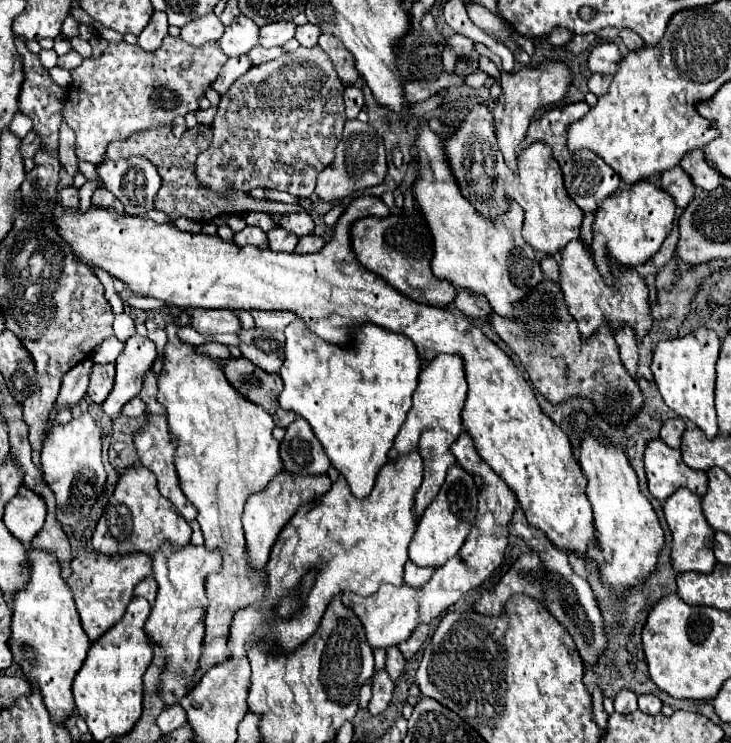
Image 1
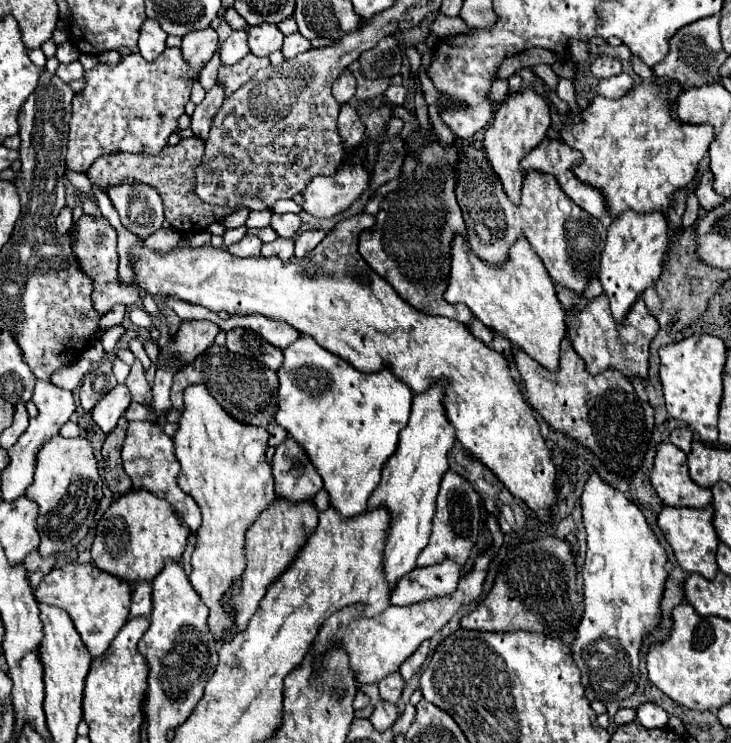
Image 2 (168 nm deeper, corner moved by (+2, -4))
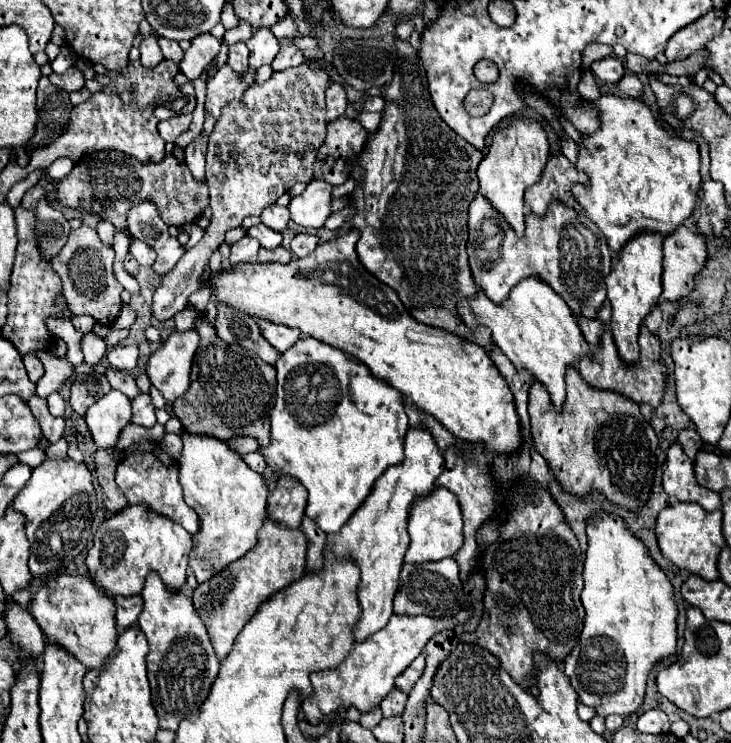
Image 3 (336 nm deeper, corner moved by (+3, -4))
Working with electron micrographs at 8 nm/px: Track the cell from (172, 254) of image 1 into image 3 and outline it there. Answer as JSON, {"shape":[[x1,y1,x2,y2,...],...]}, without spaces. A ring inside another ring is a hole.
{"shape":[[347,230,343,236,319,244,311,256,291,260,289,264,239,264,239,268,213,274,211,288,219,296,219,302,231,304,233,308,239,308,255,318,299,328,303,334,323,340,357,358,371,370,373,376,391,384,421,412,435,416,455,438,465,442,481,440,487,452,515,452,521,446,521,430,513,394,487,352,473,342,459,340,455,334,447,334,439,328,423,326,411,320,395,290,381,284,361,266,355,252,357,240,359,230]]}

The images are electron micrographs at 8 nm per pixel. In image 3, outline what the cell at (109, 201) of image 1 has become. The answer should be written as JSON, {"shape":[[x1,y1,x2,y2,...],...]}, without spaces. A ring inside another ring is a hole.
{"shape":[[81,226,77,230,71,230,59,256,55,256,55,260,51,260,53,270,61,276,63,296,67,300,69,310,73,314,89,314,101,326,113,324,121,314,123,286,117,282,117,278,113,274,113,258,115,258,113,248,105,246,93,228]]}

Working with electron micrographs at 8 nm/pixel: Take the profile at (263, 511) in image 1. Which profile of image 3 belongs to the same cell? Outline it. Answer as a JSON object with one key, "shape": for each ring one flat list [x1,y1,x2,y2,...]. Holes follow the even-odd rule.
{"shape":[[265,520,257,538,259,540,253,550,249,550,243,558,231,562,219,574,199,584,191,592,193,606,209,632,215,656,219,660,225,660,229,656,237,634,253,618,259,606,269,600,269,596,291,586,305,574,307,540,301,530,279,528,279,524,271,524,271,520]]}

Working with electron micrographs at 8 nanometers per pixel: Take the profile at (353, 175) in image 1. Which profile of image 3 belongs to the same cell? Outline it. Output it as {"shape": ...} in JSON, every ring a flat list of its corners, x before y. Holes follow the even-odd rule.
{"shape":[[309,182,307,190,301,196,291,198,289,202,291,220,303,228,321,228,331,214,331,192,329,184]]}

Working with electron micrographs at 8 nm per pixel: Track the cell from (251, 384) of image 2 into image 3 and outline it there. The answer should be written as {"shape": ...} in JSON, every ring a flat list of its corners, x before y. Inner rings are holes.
{"shape":[[199,316,193,326,199,332,199,348,193,358,191,386,183,398,173,402,173,414,191,434,213,434,219,440,253,436,259,446,269,440,269,414,275,406,275,366,265,364,255,352,239,344,223,342,213,324]]}

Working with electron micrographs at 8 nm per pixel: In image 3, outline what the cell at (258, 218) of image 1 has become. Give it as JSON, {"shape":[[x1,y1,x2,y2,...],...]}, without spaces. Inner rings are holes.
{"shape":[[259,224,259,226,253,226,247,230,247,236,251,238,257,238,261,242,261,248,267,248,267,250,273,250,281,244,281,234,267,228,265,224]]}

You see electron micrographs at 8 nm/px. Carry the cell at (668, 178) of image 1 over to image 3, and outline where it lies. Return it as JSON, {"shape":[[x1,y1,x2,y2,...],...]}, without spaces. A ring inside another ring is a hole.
{"shape":[[687,226,663,240,663,298,675,302,695,288,695,276,709,260,703,238]]}

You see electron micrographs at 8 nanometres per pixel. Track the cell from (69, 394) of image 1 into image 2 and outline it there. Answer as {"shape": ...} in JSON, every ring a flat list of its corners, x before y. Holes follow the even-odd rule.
{"shape":[[36,382,34,388,34,396,32,402,38,408,38,416,30,418,30,424,26,428,26,432,18,438,18,442,8,450,10,456,10,464,8,468,2,472,2,498,4,500,14,500,18,496,24,494,24,490,32,484,32,472,34,472,34,460,36,460,36,452,42,448,44,442,48,442,52,436,58,434,58,430,70,420,70,416,74,414,76,406,74,406,74,394,70,390,52,386,50,382]]}

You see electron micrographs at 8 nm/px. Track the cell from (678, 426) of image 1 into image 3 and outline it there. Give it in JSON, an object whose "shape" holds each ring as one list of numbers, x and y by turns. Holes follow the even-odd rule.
{"shape":[[687,428,687,430,683,430,683,432,679,434,679,444,683,446,683,452,685,452,691,460,695,460,695,454,701,450,703,440,701,440,701,436,697,434,695,428]]}

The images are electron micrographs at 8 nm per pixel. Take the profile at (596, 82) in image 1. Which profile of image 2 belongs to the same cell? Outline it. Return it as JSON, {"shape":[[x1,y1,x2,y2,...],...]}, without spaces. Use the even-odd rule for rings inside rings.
{"shape":[[618,74,618,76,612,76,612,78,600,80,598,88,596,88,596,94,604,96,604,98,620,98,632,88,632,84,634,84,632,76]]}

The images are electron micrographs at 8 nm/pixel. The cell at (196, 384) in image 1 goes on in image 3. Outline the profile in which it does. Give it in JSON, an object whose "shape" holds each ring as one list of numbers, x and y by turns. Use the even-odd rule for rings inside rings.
{"shape":[[183,434,179,482,185,502,199,514,199,532,193,536,189,568,197,582,205,582,257,544,257,532,267,518,269,492,261,474,253,472,223,440,207,434]]}

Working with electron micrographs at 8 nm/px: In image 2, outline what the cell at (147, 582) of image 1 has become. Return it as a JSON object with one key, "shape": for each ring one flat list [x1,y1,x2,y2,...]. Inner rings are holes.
{"shape":[[140,580,140,582,134,584,130,618,150,616,150,612,152,612,152,584,146,582,146,580]]}

